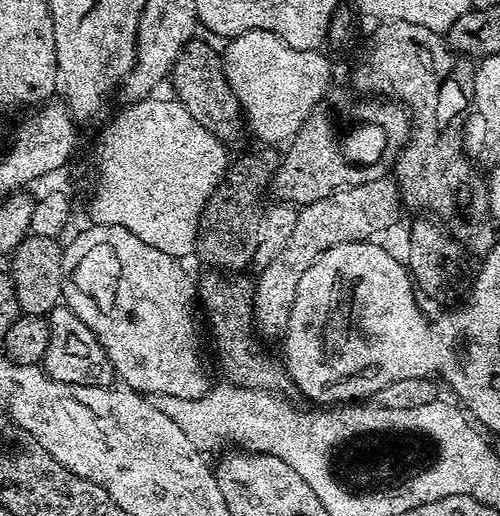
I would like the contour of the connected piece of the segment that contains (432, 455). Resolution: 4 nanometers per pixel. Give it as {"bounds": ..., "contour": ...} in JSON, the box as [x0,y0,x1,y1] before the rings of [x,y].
{"bounds":[332,428,446,496],"contour":[[[366,428],[363,432],[354,432],[352,436],[342,436],[342,440],[336,442],[332,467],[338,479],[352,494],[386,496],[392,494],[393,487],[406,488],[406,484],[414,481],[418,474],[430,472],[440,462],[440,458],[444,458],[445,453],[446,443],[442,436],[427,428]]]}

